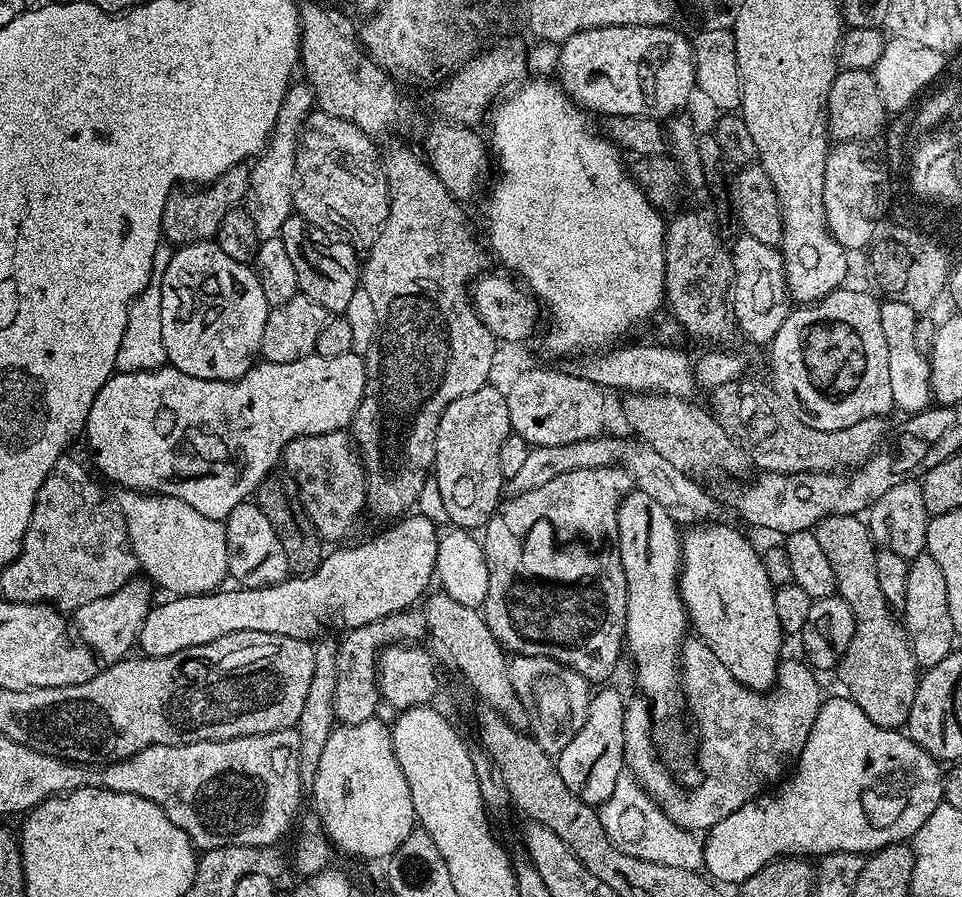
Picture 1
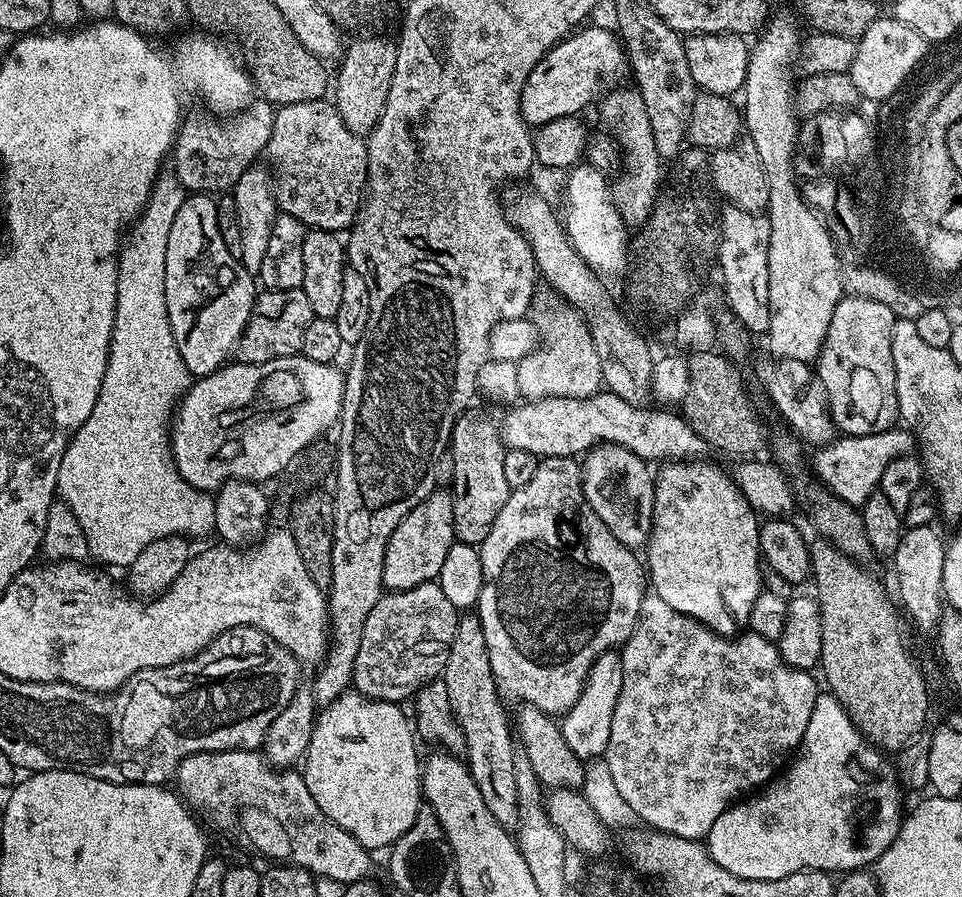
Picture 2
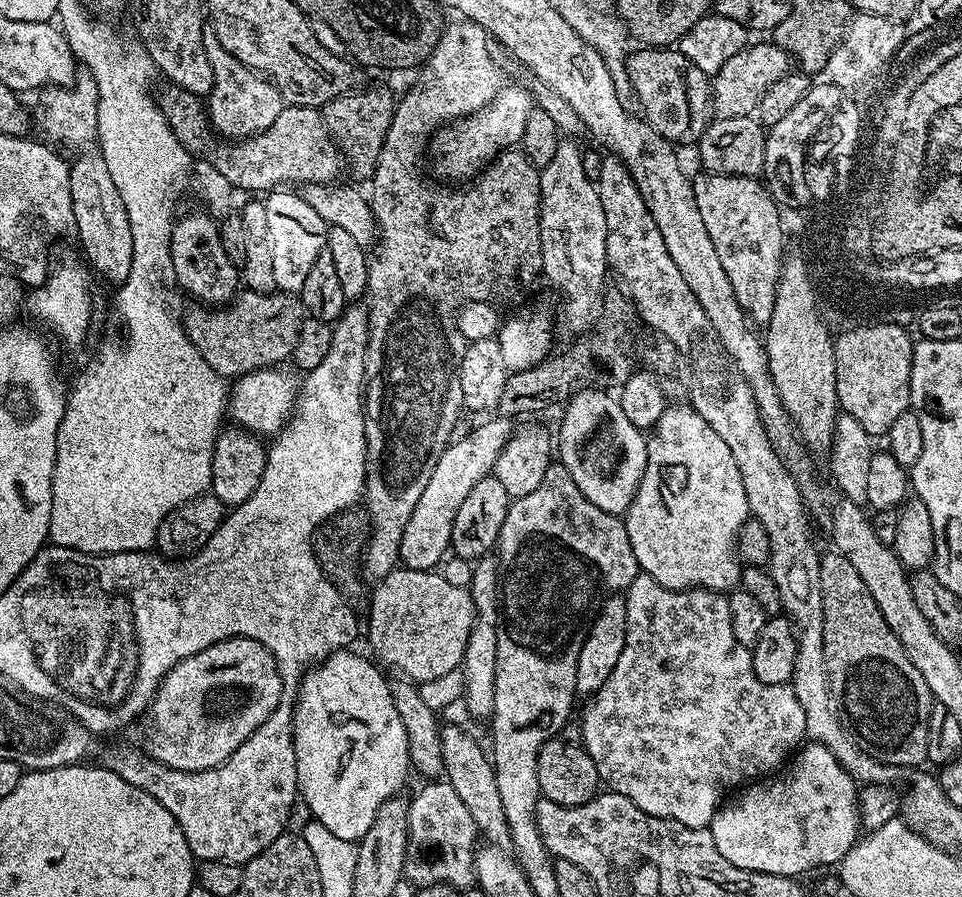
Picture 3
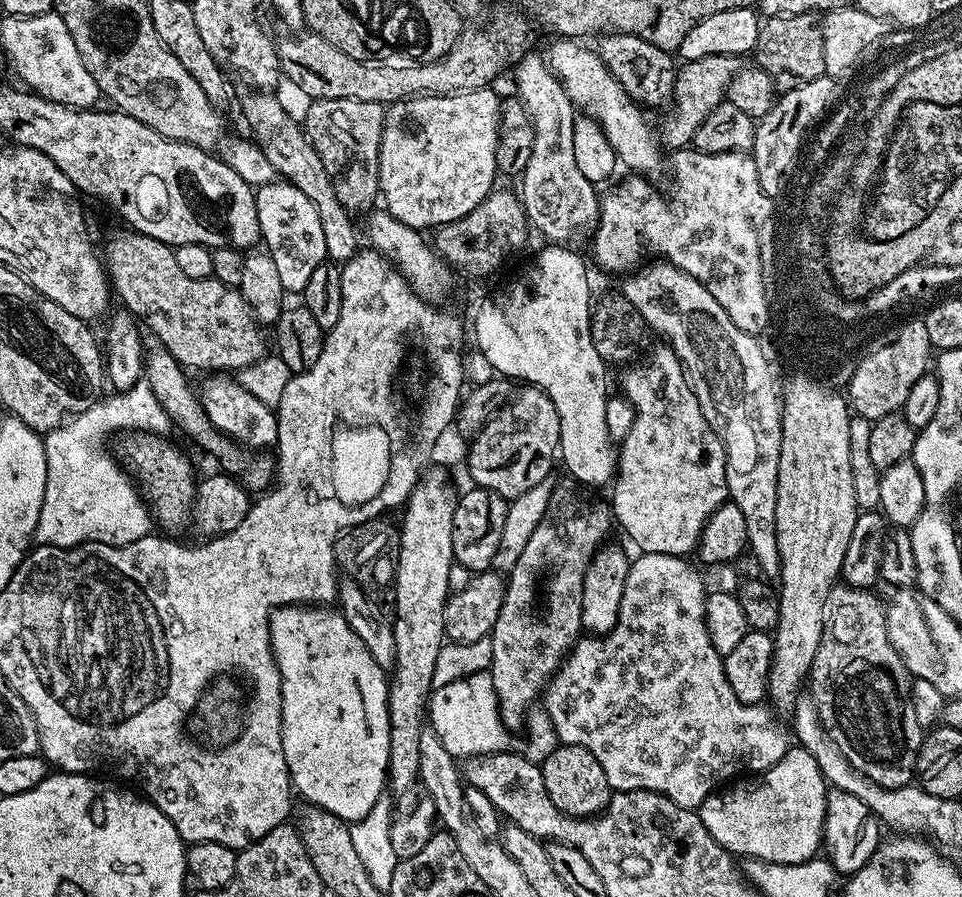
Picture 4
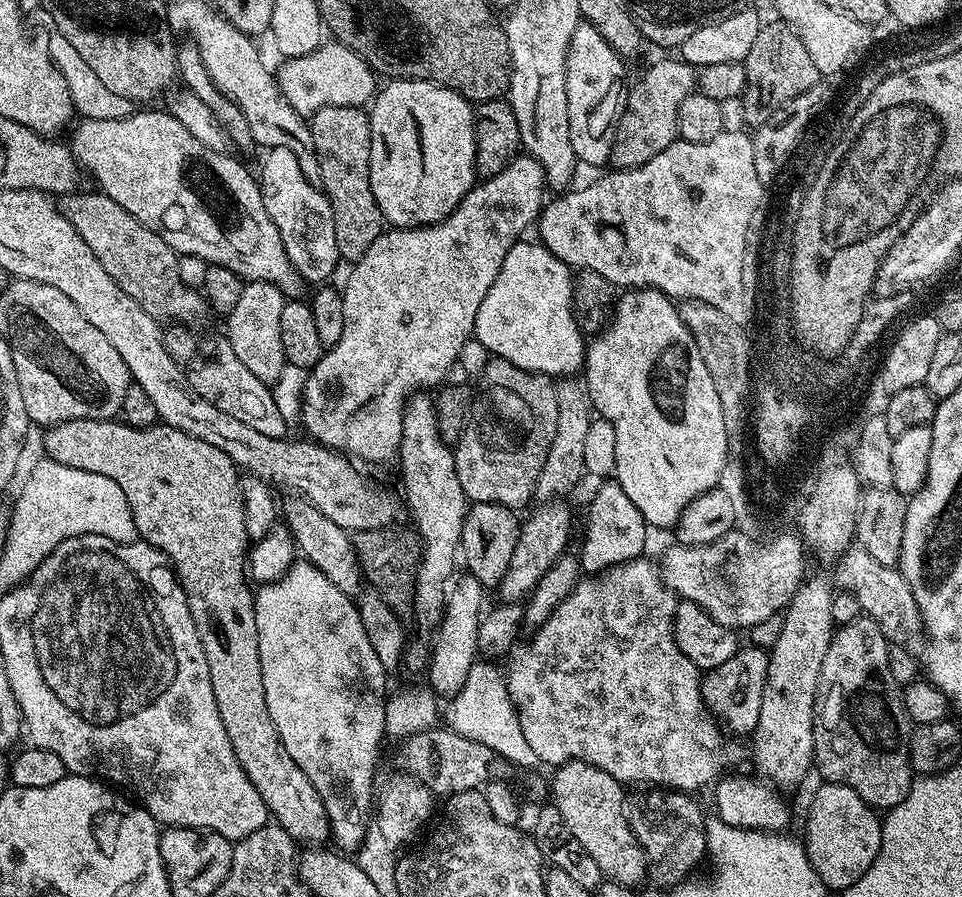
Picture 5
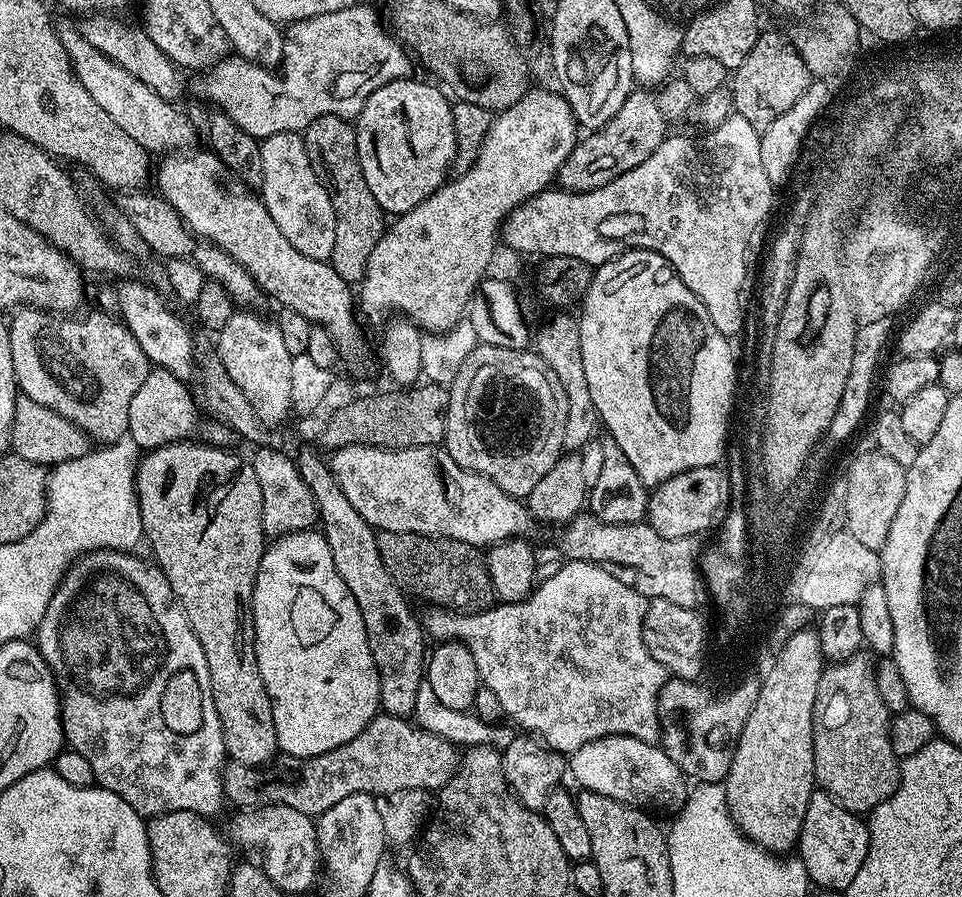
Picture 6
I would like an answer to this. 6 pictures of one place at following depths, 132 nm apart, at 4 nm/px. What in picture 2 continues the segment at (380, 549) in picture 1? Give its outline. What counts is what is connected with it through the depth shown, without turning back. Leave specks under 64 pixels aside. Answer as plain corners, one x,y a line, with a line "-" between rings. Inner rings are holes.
437,490
418,502
394,530
389,545
386,546
385,564
382,566
385,589
401,592
414,586
433,583
439,577
442,562
446,562
446,553
454,543
457,543
457,539
454,534
452,493
448,490

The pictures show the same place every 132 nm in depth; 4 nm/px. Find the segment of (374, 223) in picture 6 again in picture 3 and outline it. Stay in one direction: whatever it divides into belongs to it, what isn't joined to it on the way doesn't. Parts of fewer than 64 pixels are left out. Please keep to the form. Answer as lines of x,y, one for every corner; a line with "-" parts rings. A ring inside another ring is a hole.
364,88
353,90
334,98
322,109
324,125
336,147
340,150
343,167
356,180
371,181
378,166
378,154
382,154
382,142
386,142
386,130
390,130
397,97
388,88

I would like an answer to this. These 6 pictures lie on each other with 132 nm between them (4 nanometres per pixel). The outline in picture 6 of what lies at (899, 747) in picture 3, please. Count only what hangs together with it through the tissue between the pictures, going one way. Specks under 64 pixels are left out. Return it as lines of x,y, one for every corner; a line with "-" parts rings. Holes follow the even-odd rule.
857,654
825,667
814,698
812,741
819,791
834,798
838,806
868,814
896,792
900,760
892,749
890,713
886,702
878,698
876,665
871,655

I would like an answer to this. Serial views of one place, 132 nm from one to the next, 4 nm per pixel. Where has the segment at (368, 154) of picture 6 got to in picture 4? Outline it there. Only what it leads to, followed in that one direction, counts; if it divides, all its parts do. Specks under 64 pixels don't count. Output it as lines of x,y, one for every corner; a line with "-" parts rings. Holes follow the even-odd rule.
489,86
444,96
425,94
387,105
380,147
380,196
383,207
398,222
417,230
442,228
470,214
493,191
492,183
498,180
496,151
501,102
494,89

